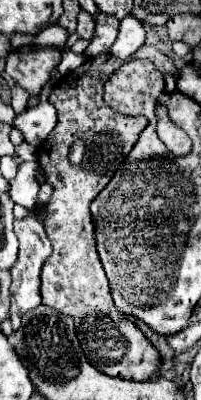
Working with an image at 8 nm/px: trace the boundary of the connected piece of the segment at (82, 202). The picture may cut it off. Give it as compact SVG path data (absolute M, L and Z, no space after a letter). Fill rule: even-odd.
M112 52L98 54L96 58L84 62L82 68L66 74L48 98L58 110L58 122L42 146L44 158L38 158L40 168L48 174L48 184L54 186L44 222L54 252L42 268L42 304L74 318L80 346L96 370L114 378L148 380L162 366L160 352L134 322L116 310L108 278L96 254L94 222L90 214L92 198L106 188L122 158L132 150L140 132L148 124L146 118L118 114L102 98L104 82L122 64L124 62L116 60ZM60 136L82 136L86 142L86 154L80 166L72 166L68 162L72 140L60 140Z

